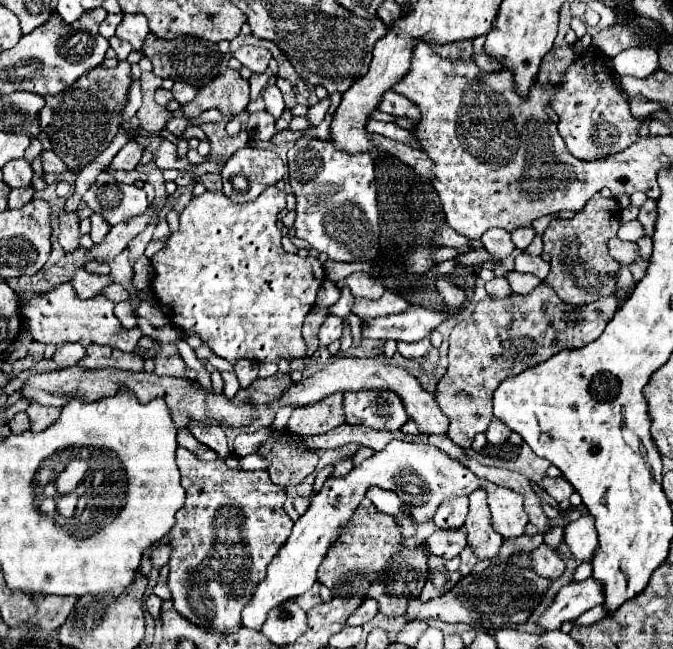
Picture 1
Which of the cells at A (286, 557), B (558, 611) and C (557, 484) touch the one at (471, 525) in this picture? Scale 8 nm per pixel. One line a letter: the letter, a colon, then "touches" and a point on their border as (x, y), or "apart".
A: touches (488, 510)
B: apart
C: apart

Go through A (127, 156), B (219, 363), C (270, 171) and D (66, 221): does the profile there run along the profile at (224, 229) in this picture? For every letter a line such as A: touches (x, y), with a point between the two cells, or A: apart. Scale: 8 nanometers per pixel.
A: apart
B: touches (225, 359)
C: touches (246, 201)
D: apart

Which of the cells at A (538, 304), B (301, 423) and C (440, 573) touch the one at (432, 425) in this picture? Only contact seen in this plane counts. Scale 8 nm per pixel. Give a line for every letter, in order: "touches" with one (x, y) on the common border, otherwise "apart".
A: touches (443, 413)
B: touches (318, 401)
C: apart

